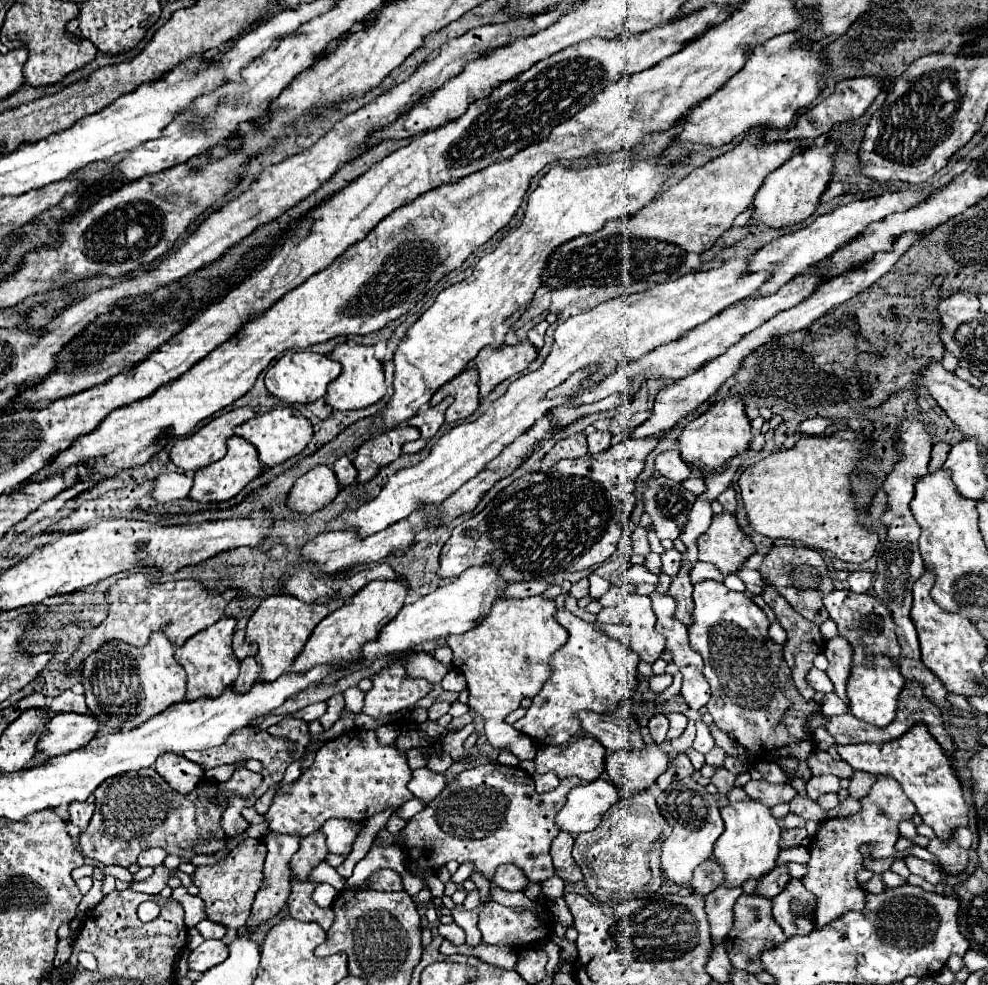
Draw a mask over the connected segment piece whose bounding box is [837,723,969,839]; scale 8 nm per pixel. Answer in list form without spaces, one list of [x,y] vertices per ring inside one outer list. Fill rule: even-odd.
[[[915,723],[907,733],[899,739],[873,745],[873,743],[857,743],[857,745],[837,745],[837,753],[843,761],[847,761],[853,769],[861,769],[867,773],[883,773],[897,779],[905,791],[905,795],[915,803],[917,813],[923,817],[937,837],[949,839],[953,829],[967,825],[967,803],[963,799],[963,789],[955,771],[951,767],[951,759],[945,749],[937,745],[935,737],[929,733],[925,723]]]

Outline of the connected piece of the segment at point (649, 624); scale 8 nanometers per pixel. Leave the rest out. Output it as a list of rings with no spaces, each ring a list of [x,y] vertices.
[[[631,593],[627,597],[623,597],[623,601],[617,605],[617,611],[619,615],[623,615],[624,622],[629,627],[630,635],[630,647],[643,659],[643,661],[649,661],[653,663],[665,649],[665,641],[663,641],[663,635],[655,631],[655,625],[657,617],[651,609],[651,599],[647,595],[639,595],[639,593]]]

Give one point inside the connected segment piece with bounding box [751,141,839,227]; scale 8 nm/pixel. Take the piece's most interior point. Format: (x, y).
(789, 195)

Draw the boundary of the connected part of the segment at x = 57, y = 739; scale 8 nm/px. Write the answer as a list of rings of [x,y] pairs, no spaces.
[[[57,713],[47,725],[43,741],[39,741],[39,751],[53,757],[79,749],[95,737],[99,725],[101,721],[91,713]]]

